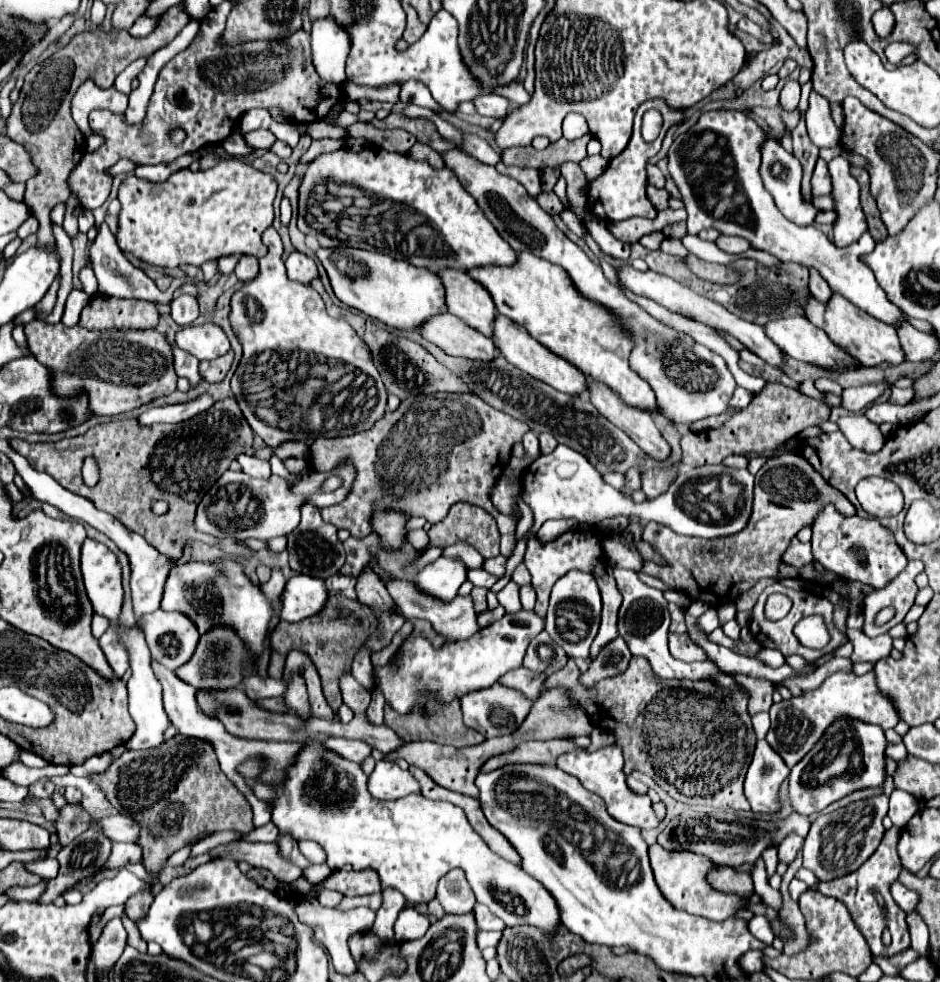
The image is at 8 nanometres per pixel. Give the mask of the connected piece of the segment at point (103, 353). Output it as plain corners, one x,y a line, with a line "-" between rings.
34,320
24,326
24,333
28,339
28,347
32,355
46,367
52,369
54,375
54,391
60,397
72,397
72,393
80,393
84,389
90,395
90,411
94,415
122,415
130,413
146,403
152,403
158,397
170,395
176,391
176,371
174,371
174,357
172,345
166,335
150,329
150,331
136,331
136,329
110,329
104,333
88,331
80,325
64,327
62,323
48,324
44,320

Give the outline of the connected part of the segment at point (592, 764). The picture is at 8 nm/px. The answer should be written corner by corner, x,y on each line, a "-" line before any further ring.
608,745
602,747
594,753
586,753
586,751
574,751
568,755
558,757
558,769
566,771
568,775
574,775
588,791
600,795
606,803
608,813
626,825
634,825
638,829
654,829
660,825
660,819
656,817
654,809
652,809
652,801
648,795
636,795
628,789
624,789
624,759
622,759
622,749
618,745

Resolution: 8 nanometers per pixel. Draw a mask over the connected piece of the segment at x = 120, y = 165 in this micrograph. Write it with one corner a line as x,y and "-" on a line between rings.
120,159
114,167
106,169
106,173
108,173
110,177
114,177
114,175
120,175
120,173
132,173
134,169
136,169
136,165
134,165
132,161
128,161
128,159

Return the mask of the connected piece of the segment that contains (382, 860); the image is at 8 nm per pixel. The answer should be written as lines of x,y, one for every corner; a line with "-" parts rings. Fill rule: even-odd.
306,741
306,749
298,755
296,763
290,767
286,785
272,789
272,787
254,783
252,789
254,789
256,797
274,801
272,821
278,825
278,829
282,833
292,833
294,839
312,839
326,851
326,865
330,869
342,869
344,865
352,865
354,869
370,867
370,869
378,871
378,875
382,879
382,887
394,887
406,897
406,901
410,905
418,905
418,903
432,901
436,895
436,885
438,885
440,877
444,877
450,869
460,867
466,871
466,877
476,895
476,901
488,905
488,909
492,913
496,913
508,927
530,925
550,937
554,937
560,931
560,927
562,927
560,909
558,909
552,893
548,893
548,889
544,889
544,885
540,885
540,881
536,881
534,877
524,873
524,869
496,857
488,849
488,845
482,841
482,837
474,833
472,825
468,823
468,819
464,817
464,811
460,807
456,807
452,803
444,803
444,801
432,801
432,799
428,799
424,795
416,795
416,793
412,797
402,797
400,801
380,801
368,793
366,781
368,781
368,777
362,773
358,763
350,763
350,761
326,751
318,741
-
326,771
332,771
336,781
344,775
348,779
348,789
338,791
334,797
322,795
320,787
322,787
322,775

